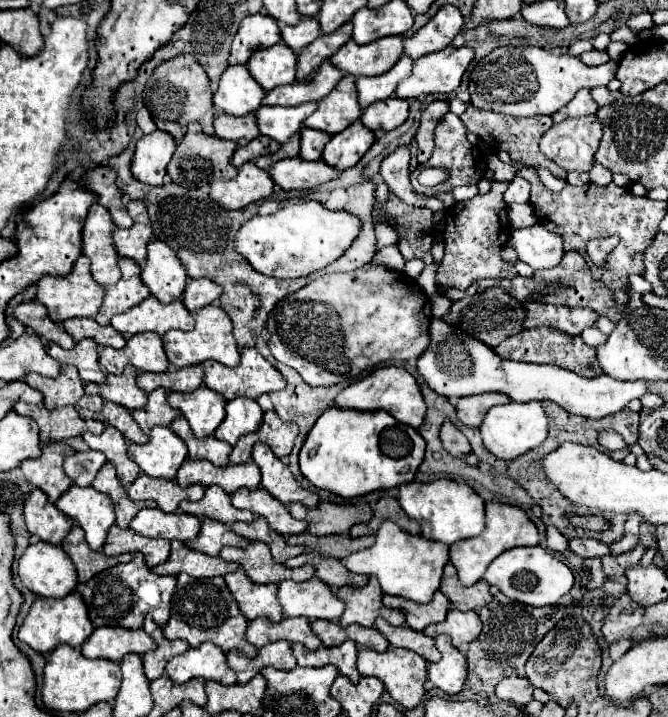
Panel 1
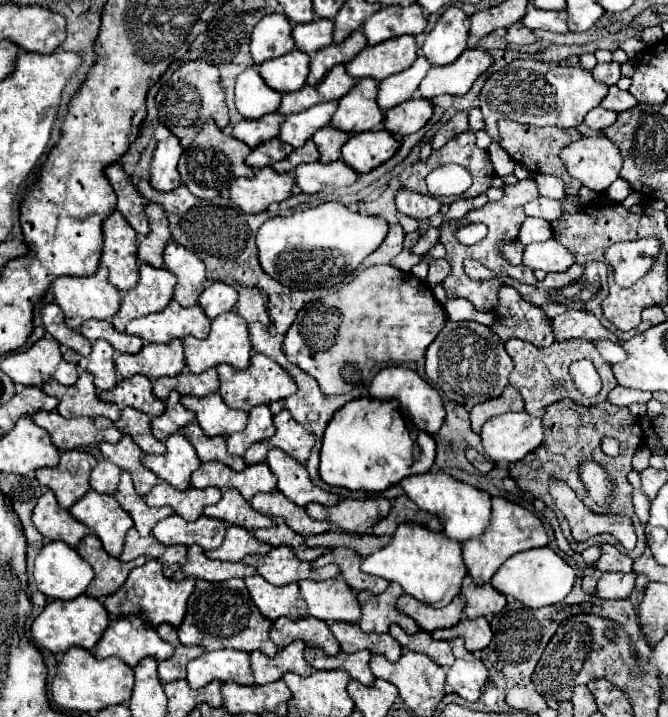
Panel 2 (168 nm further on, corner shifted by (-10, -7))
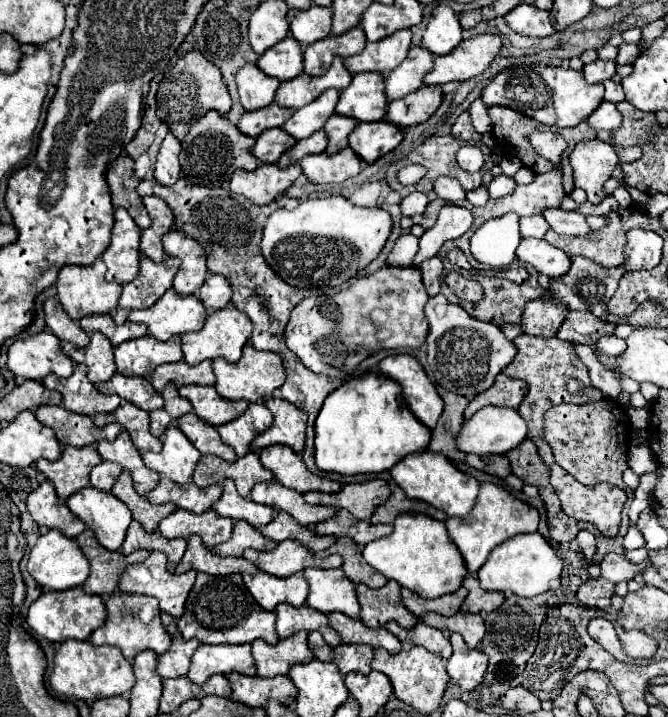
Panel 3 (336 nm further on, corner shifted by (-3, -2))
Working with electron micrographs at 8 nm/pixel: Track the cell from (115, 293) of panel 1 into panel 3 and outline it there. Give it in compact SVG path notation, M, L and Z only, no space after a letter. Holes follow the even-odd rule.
M141 258L137 278L123 286L117 308L113 310L115 324L123 324L127 320L127 314L135 308L153 306L171 288L177 268L179 268L179 260L175 258L165 258L159 264Z

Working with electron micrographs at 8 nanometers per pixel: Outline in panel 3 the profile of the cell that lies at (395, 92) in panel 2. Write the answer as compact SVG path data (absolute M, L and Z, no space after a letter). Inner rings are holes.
M413 46L407 58L401 62L401 66L397 66L385 76L387 102L399 100L409 92L415 92L421 86L423 76L431 68L433 68L433 54L421 46Z

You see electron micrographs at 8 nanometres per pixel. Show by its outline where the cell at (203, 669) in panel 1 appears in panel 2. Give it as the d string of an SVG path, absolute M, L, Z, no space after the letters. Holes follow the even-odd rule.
M234 649L202 653L198 659L188 663L186 679L194 689L200 689L214 679L220 679L222 683L236 681L240 685L254 685L250 655Z

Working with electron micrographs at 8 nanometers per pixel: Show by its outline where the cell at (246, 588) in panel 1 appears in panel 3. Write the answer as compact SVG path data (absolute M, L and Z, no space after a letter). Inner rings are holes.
M263 572L243 574L243 582L255 602L265 610L273 610L281 602L299 608L305 604L307 598L307 582L303 580L301 572L289 578L275 578Z

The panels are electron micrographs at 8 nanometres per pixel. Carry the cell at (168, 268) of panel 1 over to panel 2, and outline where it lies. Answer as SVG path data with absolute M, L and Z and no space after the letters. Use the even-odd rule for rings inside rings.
M172 239L164 251L164 267L178 277L174 299L182 307L194 307L204 291L206 281L206 267L200 257Z

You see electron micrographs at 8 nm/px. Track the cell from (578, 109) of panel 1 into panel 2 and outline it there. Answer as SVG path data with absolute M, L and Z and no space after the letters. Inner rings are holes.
M596 107L596 109L592 109L588 115L586 115L586 125L590 127L590 129L606 129L610 123L614 123L616 121L616 115L618 113L614 113L614 111L606 111L606 109L602 109L602 107Z

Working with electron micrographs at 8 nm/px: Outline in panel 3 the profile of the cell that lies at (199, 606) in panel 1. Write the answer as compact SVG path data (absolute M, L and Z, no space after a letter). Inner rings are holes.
M197 574L197 580L189 592L185 614L177 620L177 628L185 640L197 638L203 644L251 644L253 640L265 640L267 644L277 644L279 636L275 632L275 612L259 608L253 596L247 592L239 574L233 576L209 576Z

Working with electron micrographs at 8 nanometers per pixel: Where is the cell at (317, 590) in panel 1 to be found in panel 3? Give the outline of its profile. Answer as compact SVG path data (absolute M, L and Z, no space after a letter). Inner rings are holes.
M307 568L303 570L303 578L309 584L309 596L305 600L307 606L331 614L343 612L345 616L357 618L359 616L359 602L355 596L355 584L347 580L341 568L337 570L321 570L321 568Z

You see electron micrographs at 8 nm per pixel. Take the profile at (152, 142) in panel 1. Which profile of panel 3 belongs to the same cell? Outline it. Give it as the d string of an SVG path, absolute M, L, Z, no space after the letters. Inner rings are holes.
M167 134L163 144L161 144L161 150L157 154L157 162L155 162L155 180L163 186L173 186L179 178L179 156L181 152L181 144L175 136Z

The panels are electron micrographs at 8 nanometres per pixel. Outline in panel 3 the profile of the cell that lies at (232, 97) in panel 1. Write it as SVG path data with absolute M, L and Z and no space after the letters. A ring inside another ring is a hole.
M247 64L237 72L239 100L245 110L259 110L273 102L279 80L263 74L255 64Z

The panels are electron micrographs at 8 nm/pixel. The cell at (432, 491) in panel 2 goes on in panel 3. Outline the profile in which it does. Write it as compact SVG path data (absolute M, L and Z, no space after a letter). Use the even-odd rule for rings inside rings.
M419 452L417 456L405 456L393 470L389 470L395 484L413 500L423 500L437 510L443 510L449 518L465 518L477 500L479 482L473 476L459 472L443 454L433 452Z

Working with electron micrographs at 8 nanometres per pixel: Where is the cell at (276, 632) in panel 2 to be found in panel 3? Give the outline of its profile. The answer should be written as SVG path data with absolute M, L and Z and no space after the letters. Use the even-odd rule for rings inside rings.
M279 604L275 608L275 614L277 614L277 622L275 622L275 628L277 628L277 634L279 638L287 638L291 636L293 632L299 632L299 630L317 630L323 634L325 642L329 646L339 646L341 644L341 638L339 634L327 624L327 616L309 608L309 606L301 606L301 608L291 608L289 604Z

